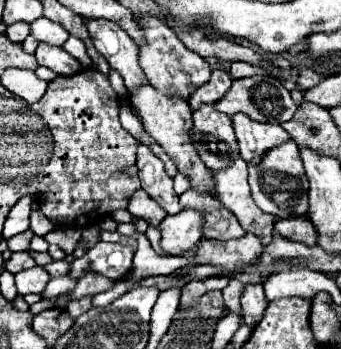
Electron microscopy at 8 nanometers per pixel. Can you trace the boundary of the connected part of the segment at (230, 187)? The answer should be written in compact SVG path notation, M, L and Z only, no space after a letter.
M236 159L232 167L226 171L218 171L214 175L216 183L216 197L230 209L230 213L236 215L238 223L246 233L254 233L260 237L262 245L268 245L272 241L272 227L276 223L276 217L264 213L250 195L248 185L248 169L242 159Z

